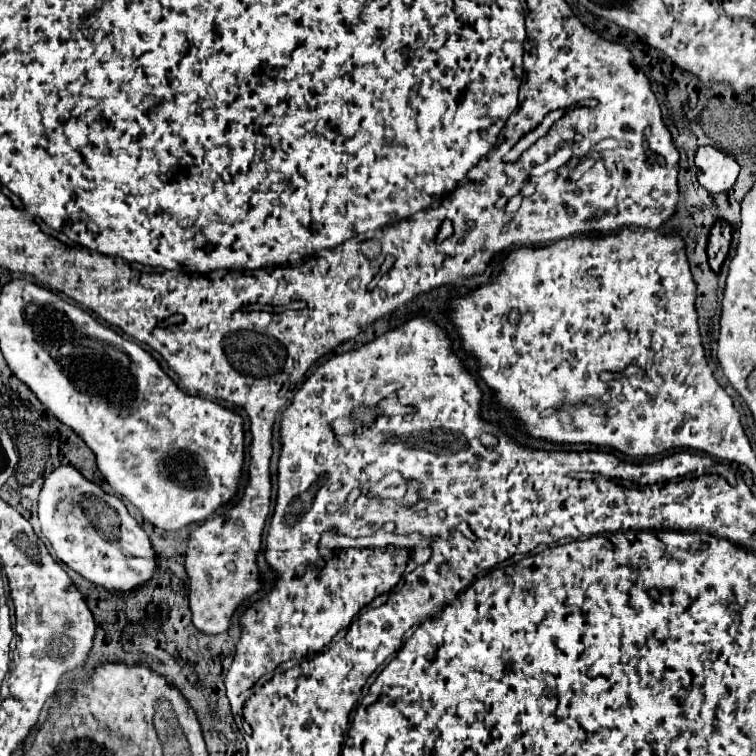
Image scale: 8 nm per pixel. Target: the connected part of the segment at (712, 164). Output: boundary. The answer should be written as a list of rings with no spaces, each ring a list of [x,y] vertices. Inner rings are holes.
[[[699,147],[695,155],[697,179],[709,193],[723,193],[733,187],[739,175],[739,165],[735,159],[715,147]]]

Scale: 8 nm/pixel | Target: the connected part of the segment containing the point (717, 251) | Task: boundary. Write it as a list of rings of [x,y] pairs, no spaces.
[[[715,221],[711,233],[709,233],[709,247],[707,247],[707,255],[709,255],[709,265],[715,273],[719,273],[723,261],[729,255],[729,247],[731,247],[731,227],[725,221]]]

